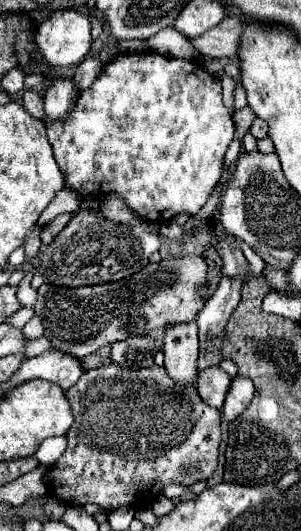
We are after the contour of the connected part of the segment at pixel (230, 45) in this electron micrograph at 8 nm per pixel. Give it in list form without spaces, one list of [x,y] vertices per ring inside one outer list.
[[[227,16],[221,24],[217,24],[217,28],[211,28],[209,32],[205,32],[205,36],[191,40],[193,46],[209,58],[229,58],[229,60],[239,60],[237,56],[237,48],[241,44],[241,36],[243,36],[243,18],[241,16]]]

